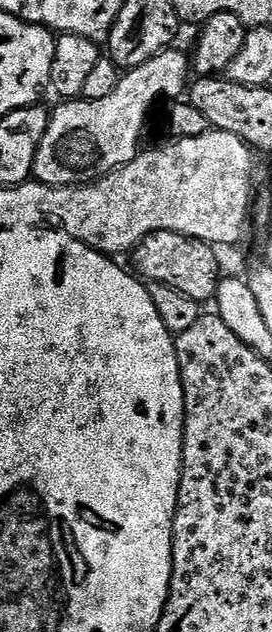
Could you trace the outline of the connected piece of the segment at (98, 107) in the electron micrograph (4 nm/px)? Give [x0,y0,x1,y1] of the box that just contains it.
[33,49,189,187]

